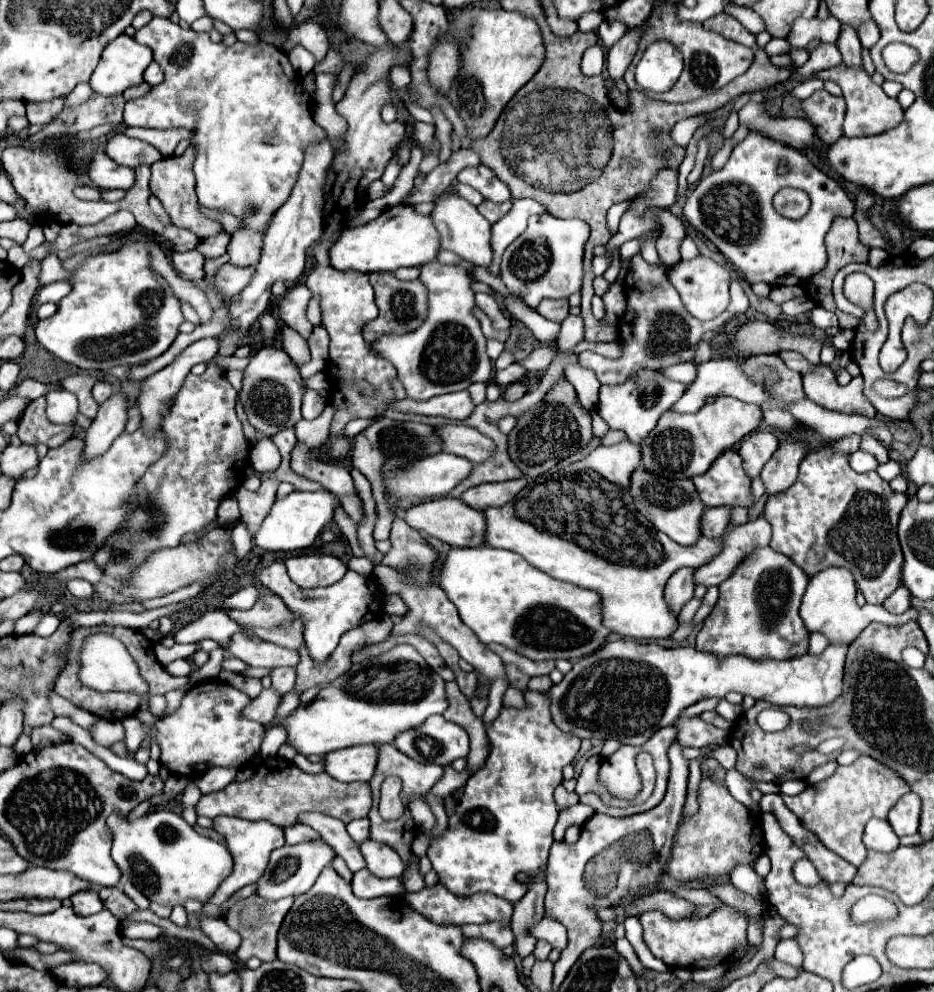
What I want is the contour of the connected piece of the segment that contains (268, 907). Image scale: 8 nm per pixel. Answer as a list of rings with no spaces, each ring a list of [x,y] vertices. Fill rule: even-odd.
[[[250,896],[250,898],[240,900],[238,904],[234,904],[230,908],[226,922],[232,930],[236,930],[242,936],[242,944],[240,944],[238,952],[234,954],[242,964],[252,956],[260,958],[262,962],[276,960],[276,936],[278,936],[280,924],[282,924],[286,912],[290,910],[292,902],[294,902],[294,898],[284,898],[284,900],[278,900],[272,904],[264,904],[264,900],[260,900],[258,896]]]

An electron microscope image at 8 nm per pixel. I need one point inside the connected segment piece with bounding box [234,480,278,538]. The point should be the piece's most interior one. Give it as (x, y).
(253, 507)

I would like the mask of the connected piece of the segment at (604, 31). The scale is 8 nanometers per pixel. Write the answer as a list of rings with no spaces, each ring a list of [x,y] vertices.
[[[604,20],[602,24],[600,24],[600,28],[598,28],[598,36],[600,36],[600,42],[606,46],[606,48],[610,48],[610,46],[614,46],[618,40],[620,40],[620,36],[626,32],[628,28],[624,26],[624,22],[620,22],[620,20]]]

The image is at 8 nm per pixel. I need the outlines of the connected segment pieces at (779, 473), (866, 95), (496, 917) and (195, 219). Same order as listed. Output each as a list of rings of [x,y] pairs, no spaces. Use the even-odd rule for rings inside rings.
[[[790,436],[784,442],[780,442],[776,456],[772,456],[772,460],[768,460],[768,464],[764,466],[764,470],[760,474],[768,496],[784,492],[788,486],[792,486],[796,482],[798,466],[802,462],[802,458],[806,456],[806,452],[808,452],[806,444],[802,444]]]
[[[840,64],[836,68],[820,71],[814,76],[821,80],[834,80],[840,84],[846,104],[848,104],[846,118],[844,118],[844,134],[846,136],[876,136],[876,134],[896,128],[904,120],[904,110],[898,104],[898,100],[886,96],[882,86],[874,84],[872,78],[860,68],[848,68],[848,66]]]
[[[436,884],[434,888],[424,888],[416,894],[406,894],[404,900],[410,904],[412,910],[420,912],[426,920],[434,924],[442,924],[442,926],[446,924],[486,924],[486,922],[500,922],[500,924],[510,926],[512,912],[514,912],[514,906],[508,900],[500,900],[498,896],[476,894],[476,896],[460,898],[452,894],[448,888],[444,888],[442,884]]]
[[[188,146],[182,156],[162,158],[156,164],[152,164],[150,192],[160,198],[166,212],[170,214],[174,226],[186,228],[192,234],[196,234],[200,240],[204,240],[204,238],[210,238],[210,236],[216,236],[218,232],[222,232],[222,224],[200,210],[200,204],[198,204],[198,198],[196,198],[196,178],[194,178],[194,172],[192,172],[194,158],[196,158],[196,148]]]

